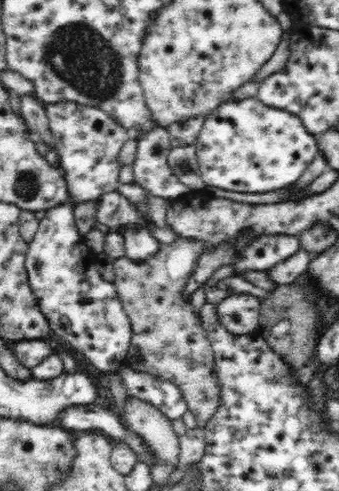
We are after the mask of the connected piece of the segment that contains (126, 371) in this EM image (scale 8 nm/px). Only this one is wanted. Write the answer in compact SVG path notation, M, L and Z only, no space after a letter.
M125 361L119 365L118 371L129 396L151 403L170 421L181 419L188 411L183 393L170 380L140 372Z

